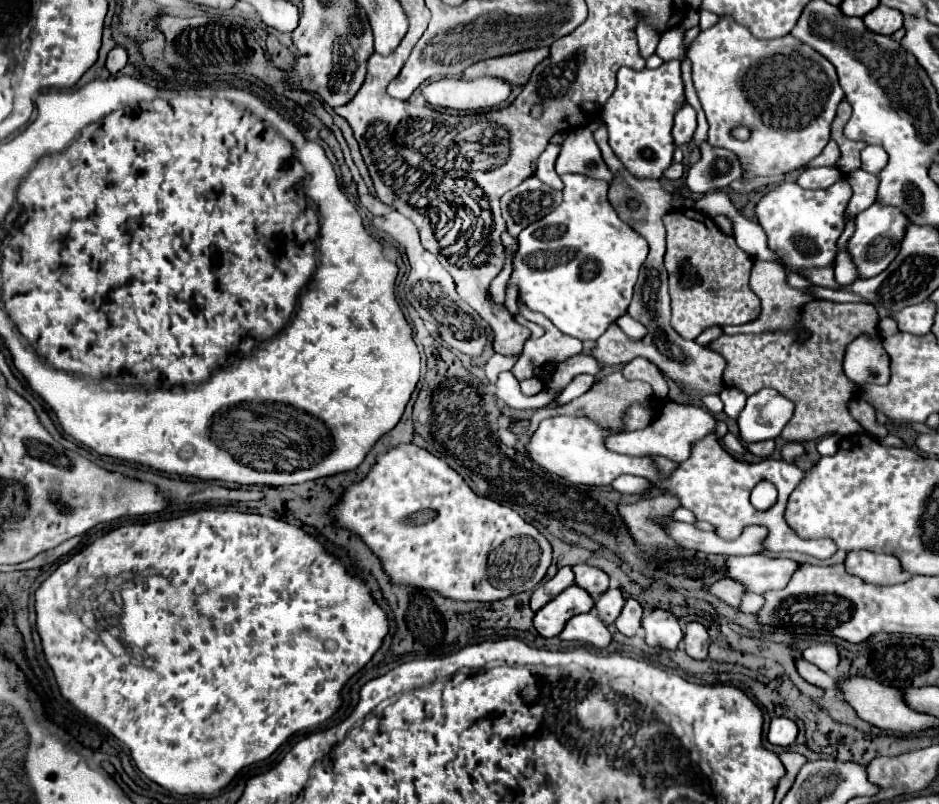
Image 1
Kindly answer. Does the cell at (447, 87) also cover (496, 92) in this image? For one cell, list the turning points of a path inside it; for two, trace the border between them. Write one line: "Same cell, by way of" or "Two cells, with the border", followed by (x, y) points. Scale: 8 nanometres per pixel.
Same cell, by way of (472, 92)

